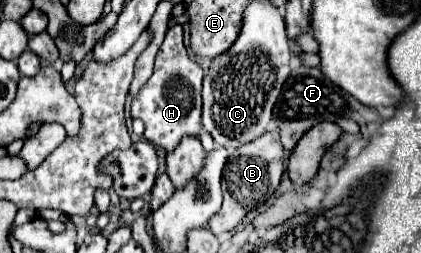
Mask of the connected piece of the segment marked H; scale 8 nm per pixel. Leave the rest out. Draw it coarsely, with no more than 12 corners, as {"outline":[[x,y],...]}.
{"outline":[[168,27],[132,99],[144,139],[172,153],[200,135],[202,67]]}

